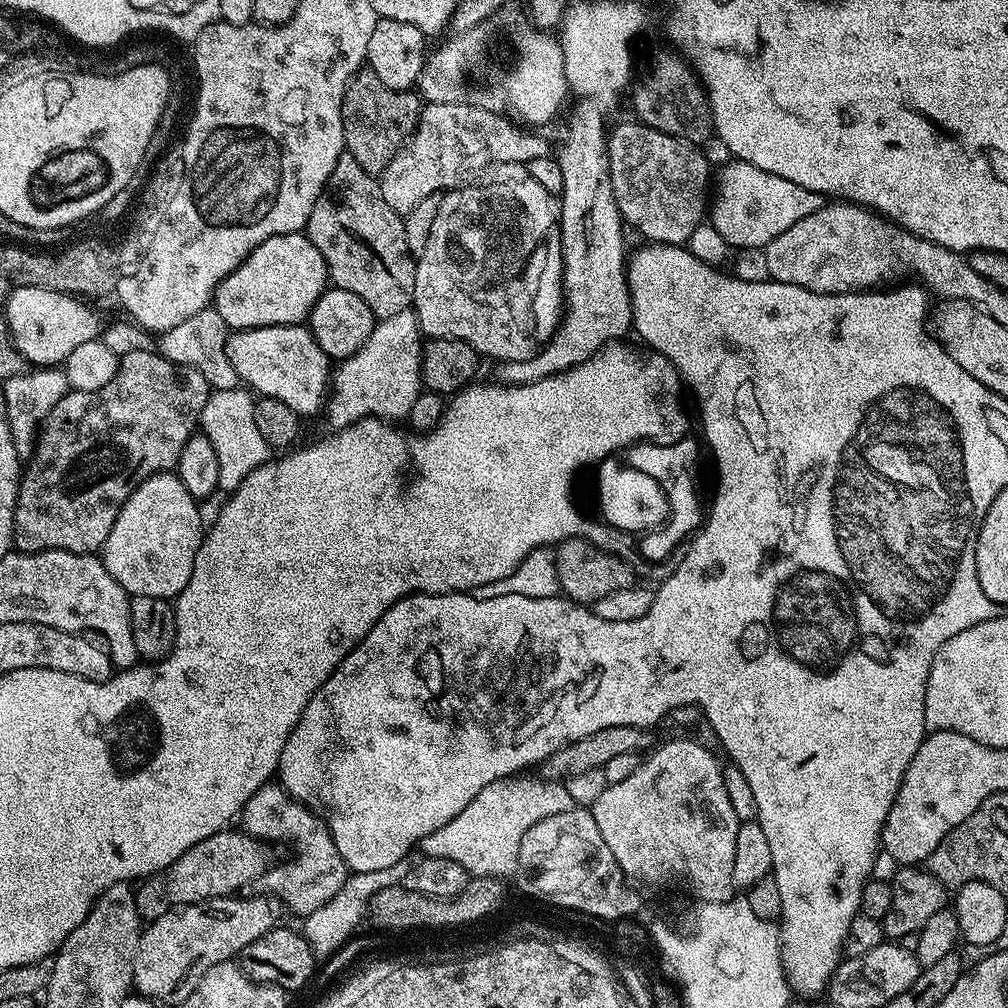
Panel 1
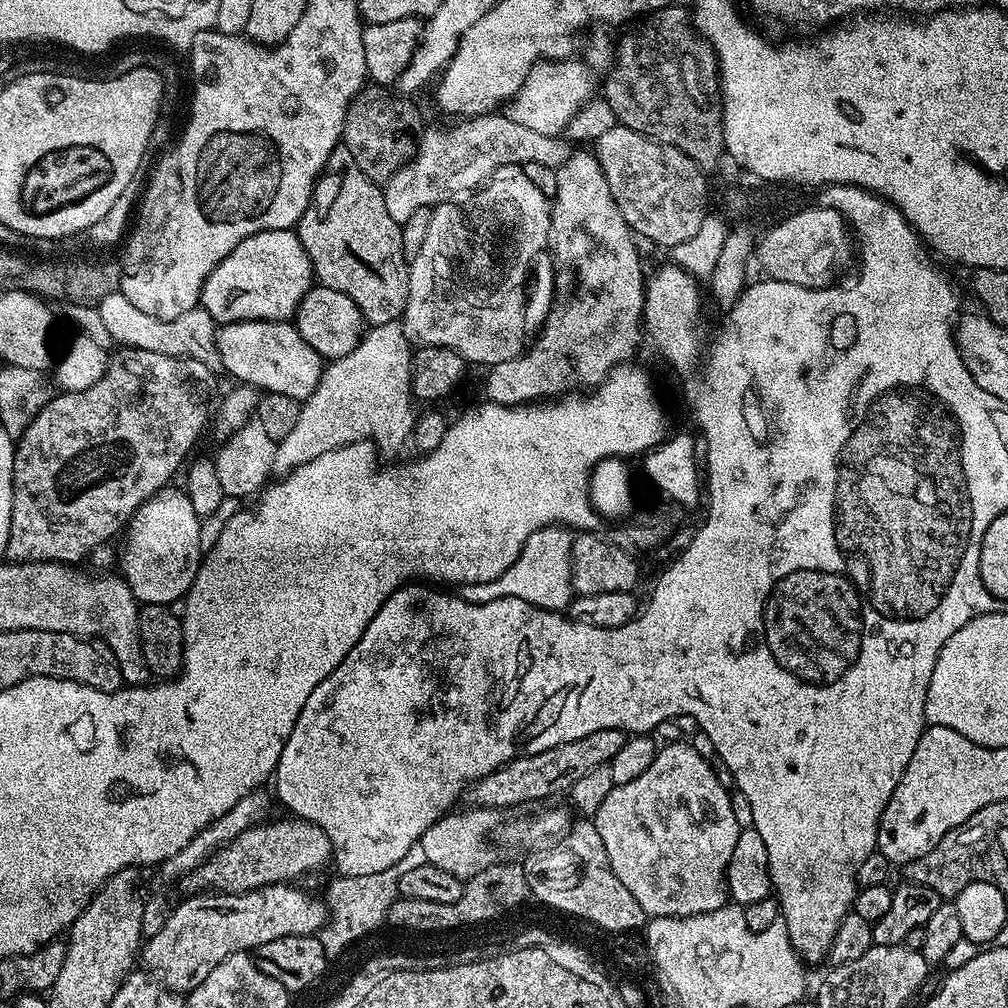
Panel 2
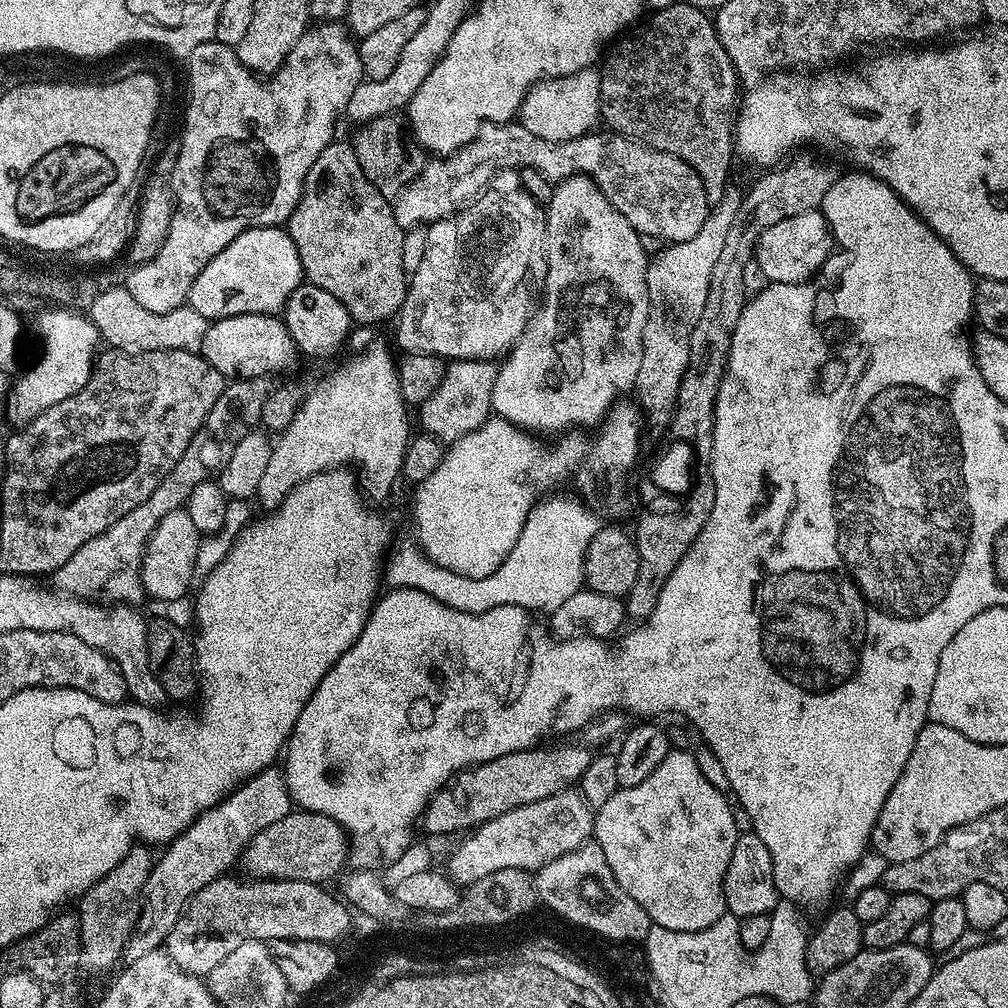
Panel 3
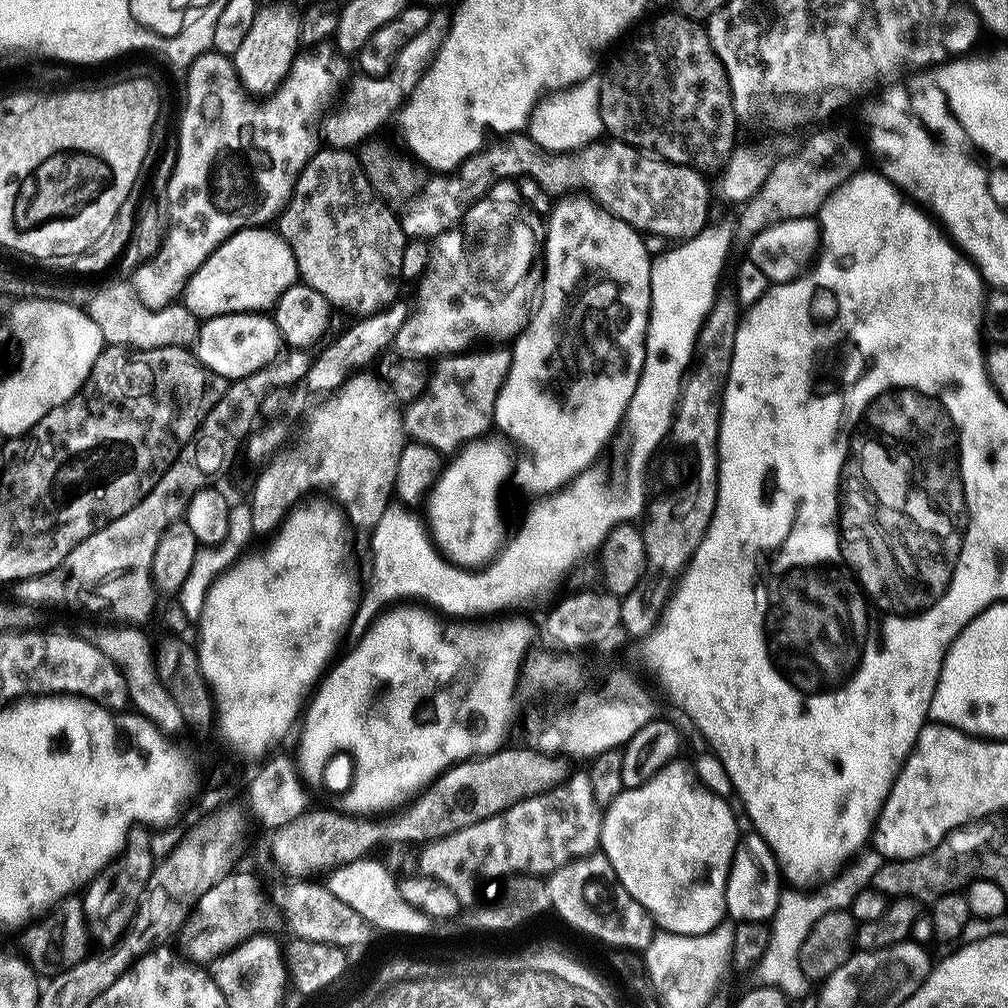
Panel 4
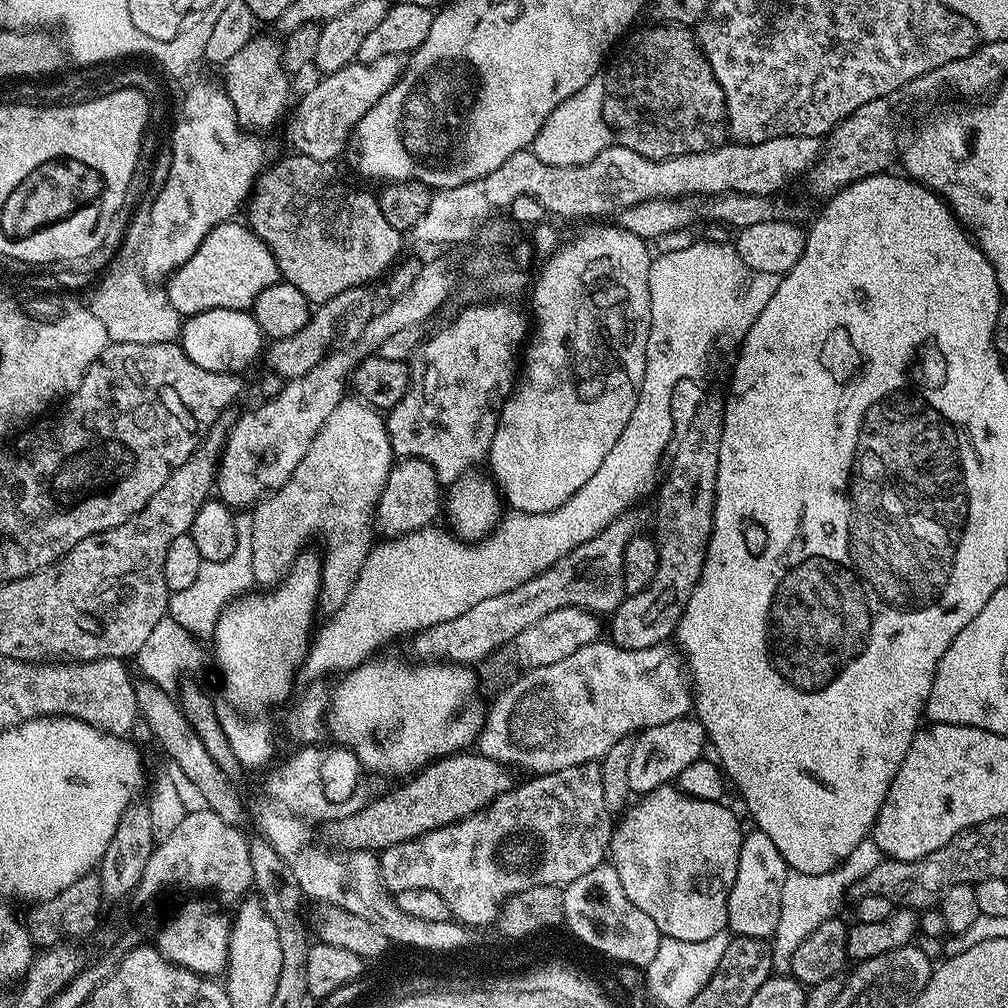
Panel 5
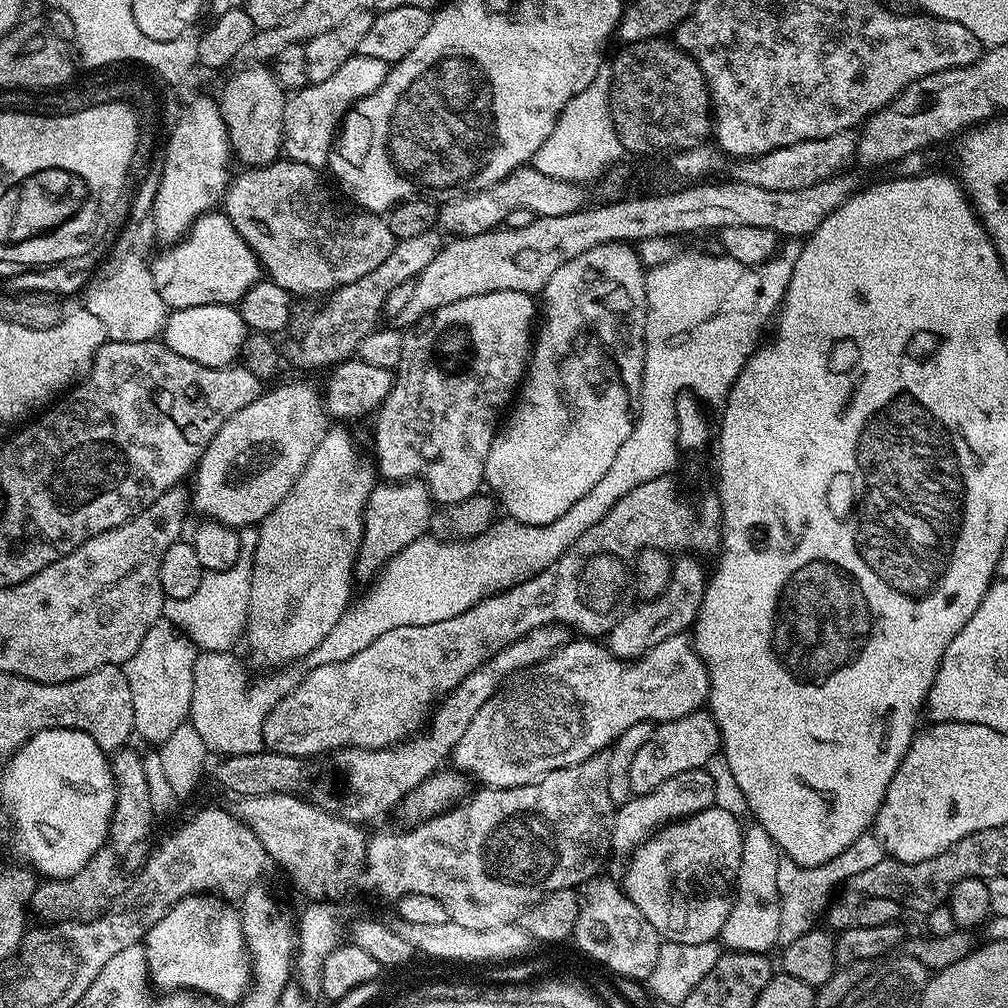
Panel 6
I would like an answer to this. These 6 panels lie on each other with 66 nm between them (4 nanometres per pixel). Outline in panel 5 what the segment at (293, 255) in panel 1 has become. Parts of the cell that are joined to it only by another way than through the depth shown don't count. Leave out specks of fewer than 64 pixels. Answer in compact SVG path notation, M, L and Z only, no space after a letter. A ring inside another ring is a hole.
M236 223L220 224L214 230L210 230L210 234L206 234L202 246L198 246L198 250L194 250L191 258L178 271L168 277L166 281L168 301L170 306L174 306L174 310L180 312L181 317L187 318L199 312L218 310L219 308L251 309L258 294L281 279L280 268L276 265L271 248L267 248L252 233L247 223Z

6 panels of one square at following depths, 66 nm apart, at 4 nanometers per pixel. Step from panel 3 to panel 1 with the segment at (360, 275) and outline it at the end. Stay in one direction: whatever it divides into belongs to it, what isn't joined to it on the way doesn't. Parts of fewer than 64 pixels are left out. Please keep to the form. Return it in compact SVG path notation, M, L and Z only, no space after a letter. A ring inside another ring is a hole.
M344 151L328 179L327 189L320 195L314 210L310 210L306 235L314 246L318 246L318 254L328 267L328 279L335 287L350 290L350 294L358 294L366 306L380 320L390 318L399 312L407 312L412 308L414 294L414 274L416 273L416 257L412 255L410 246L406 246L406 230L404 217L400 216L382 198L377 177L371 176L352 155Z

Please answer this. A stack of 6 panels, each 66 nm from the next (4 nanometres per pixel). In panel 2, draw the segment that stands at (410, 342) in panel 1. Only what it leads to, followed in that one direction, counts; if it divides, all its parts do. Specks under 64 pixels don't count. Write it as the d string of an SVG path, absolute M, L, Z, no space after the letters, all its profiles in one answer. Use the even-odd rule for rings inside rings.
M403 323L369 327L350 354L325 367L314 394L300 404L294 430L276 445L273 473L277 477L286 476L320 454L347 444L371 442L381 453L396 452L404 443L407 445L414 423L413 351Z

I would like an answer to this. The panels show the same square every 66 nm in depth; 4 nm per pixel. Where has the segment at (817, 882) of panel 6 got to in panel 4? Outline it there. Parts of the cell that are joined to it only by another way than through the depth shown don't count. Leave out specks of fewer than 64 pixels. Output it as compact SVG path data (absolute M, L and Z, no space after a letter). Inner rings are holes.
M864 850L843 871L826 883L819 885L815 890L789 887L787 890L781 891L778 910L770 921L766 954L762 954L760 963L754 969L754 975L760 979L757 981L761 985L777 988L782 995L789 998L803 998L809 995L810 982L806 978L806 974L802 974L800 965L800 951L802 942L806 942L806 934L810 934L810 930L814 926L814 922L818 922L818 918L822 918L834 910L851 909L852 897L857 896L860 891L871 885L874 874L878 874L878 870L884 863L886 861L879 852Z

